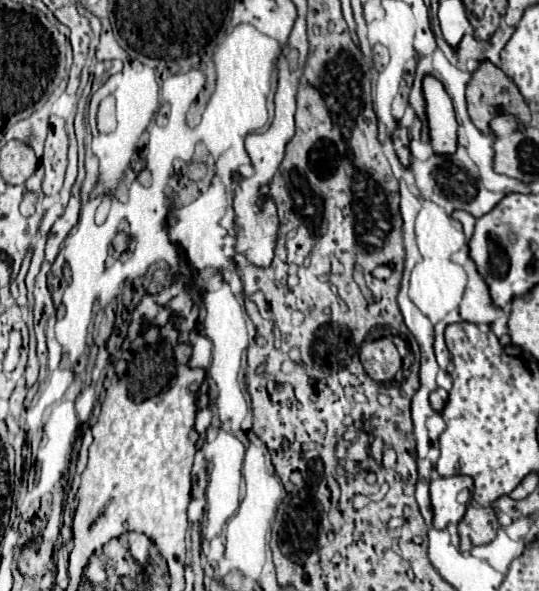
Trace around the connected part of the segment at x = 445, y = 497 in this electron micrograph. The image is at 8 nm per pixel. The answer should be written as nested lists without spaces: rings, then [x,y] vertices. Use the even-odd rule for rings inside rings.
[[[461,474],[451,476],[451,478],[431,480],[429,493],[433,514],[435,514],[433,526],[437,530],[447,528],[447,524],[457,524],[465,516],[473,489],[473,479],[461,476]],[[466,490],[469,492],[469,500],[459,502],[460,492],[466,498]]]

